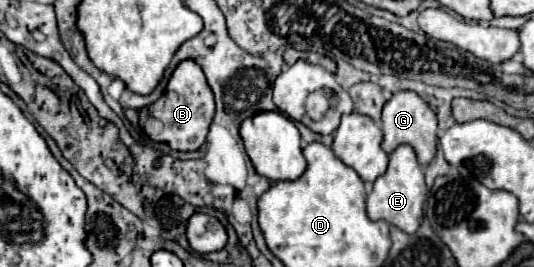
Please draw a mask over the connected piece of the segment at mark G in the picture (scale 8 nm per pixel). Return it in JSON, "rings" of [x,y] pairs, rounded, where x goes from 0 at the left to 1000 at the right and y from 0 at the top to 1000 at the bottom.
{"rings":[[[743,341],[736,363],[717,393],[717,438],[713,438],[713,476],[717,476],[717,558],[732,573],[743,558],[743,543],[766,536],[788,618],[800,618],[818,566],[818,438],[807,416],[807,401],[777,348],[777,341]]]}

